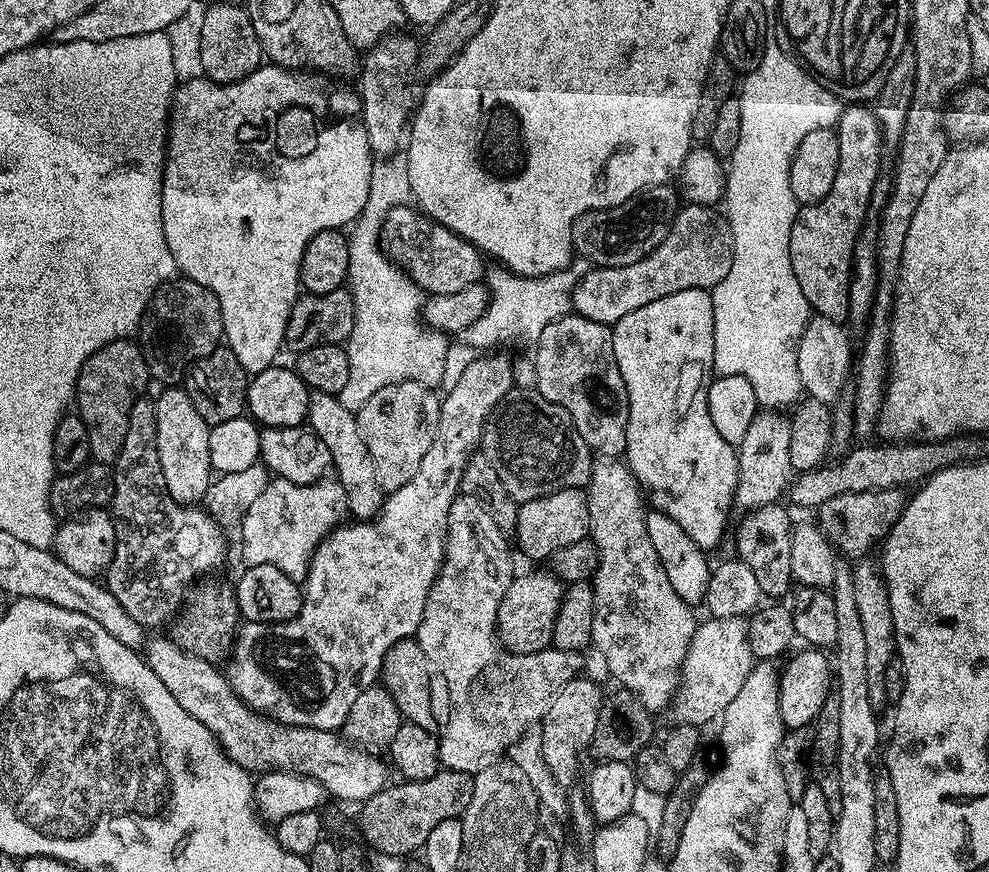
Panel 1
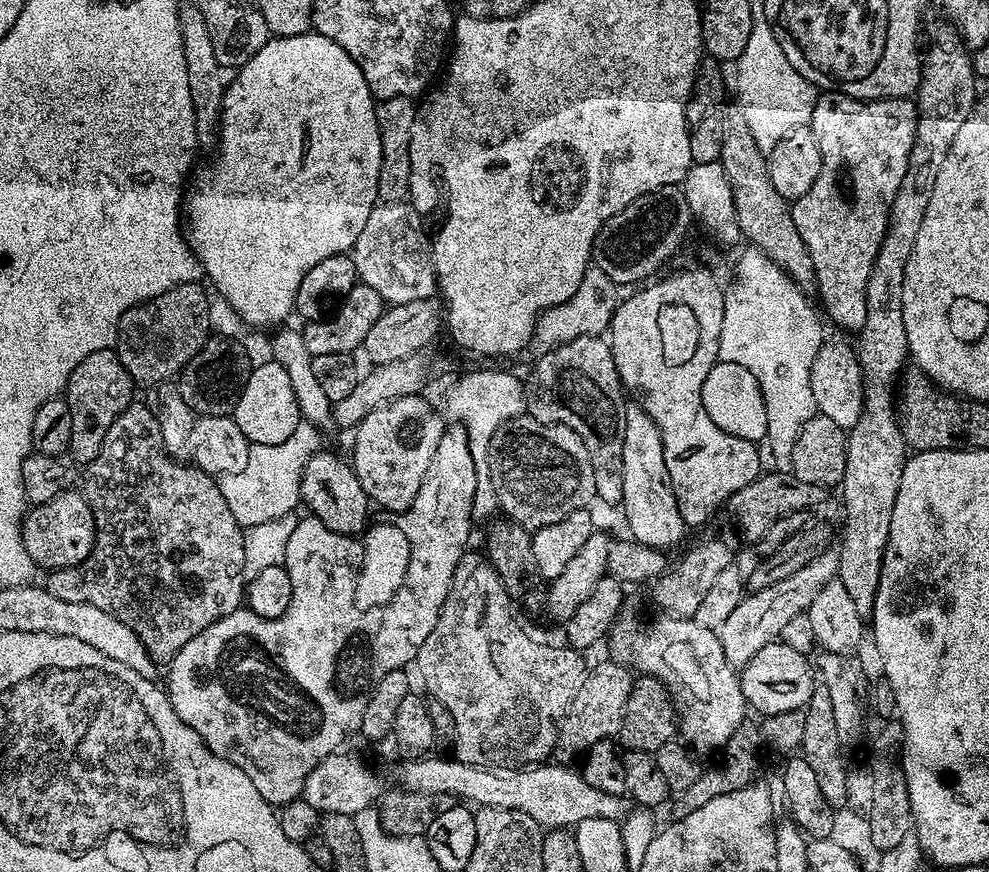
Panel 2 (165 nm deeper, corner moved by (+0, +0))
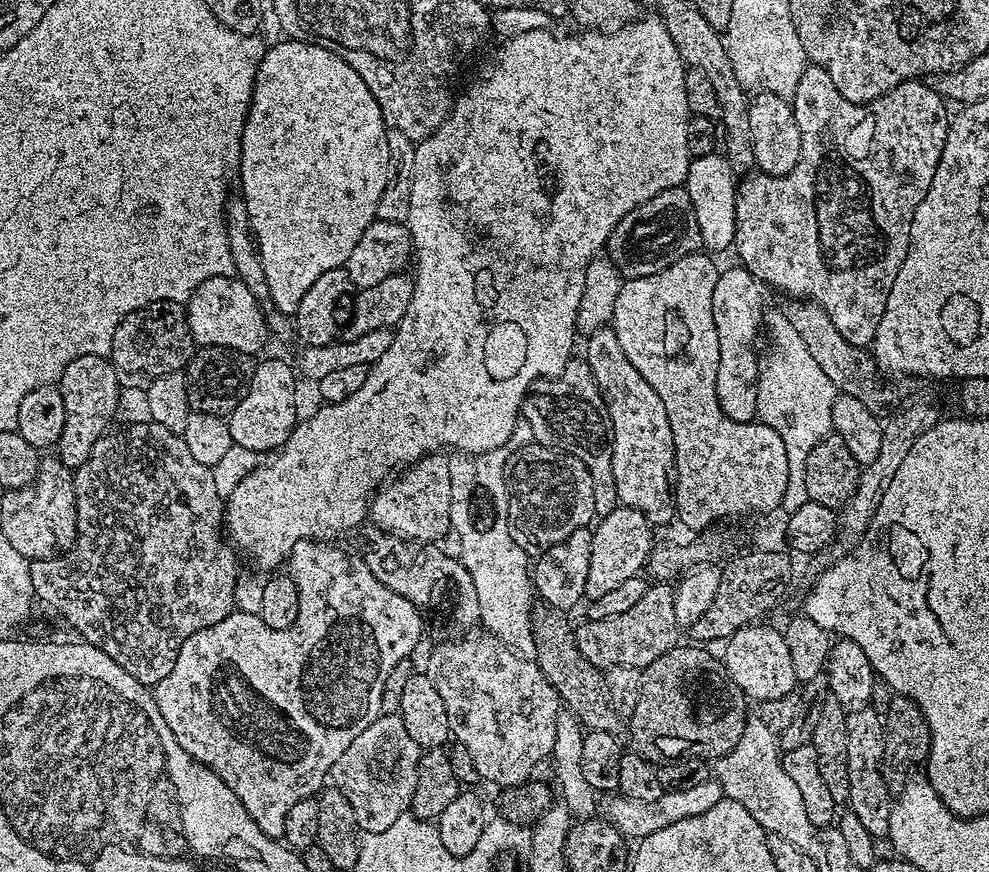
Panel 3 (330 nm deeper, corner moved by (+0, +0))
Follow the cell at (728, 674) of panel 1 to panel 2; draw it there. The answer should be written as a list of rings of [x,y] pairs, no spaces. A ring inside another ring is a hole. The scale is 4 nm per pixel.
[[[835,547],[824,549],[818,558],[814,558],[802,570],[798,570],[790,578],[782,578],[782,582],[774,582],[757,592],[748,592],[738,606],[722,622],[718,635],[722,642],[722,654],[726,654],[726,662],[737,670],[744,668],[762,646],[780,640],[780,631],[790,618],[807,613],[810,602],[814,602],[814,594],[822,590],[831,580],[837,577],[840,570],[840,554]]]

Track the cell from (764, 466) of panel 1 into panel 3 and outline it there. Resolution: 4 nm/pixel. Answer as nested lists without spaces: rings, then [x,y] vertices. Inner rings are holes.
[[[664,582],[649,586],[646,594],[642,594],[641,600],[630,610],[614,614],[614,618],[585,619],[583,623],[575,625],[578,650],[582,650],[582,658],[586,658],[586,662],[601,670],[614,666],[630,666],[643,670],[650,662],[654,662],[654,658],[662,658],[662,654],[678,644],[674,591]]]

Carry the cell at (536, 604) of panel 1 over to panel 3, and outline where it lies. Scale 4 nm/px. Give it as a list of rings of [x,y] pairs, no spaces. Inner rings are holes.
[[[617,506],[613,512],[599,517],[592,533],[590,546],[590,570],[586,574],[585,597],[589,601],[602,598],[602,594],[614,590],[626,578],[634,578],[645,571],[648,555],[652,553],[653,525],[636,508]]]

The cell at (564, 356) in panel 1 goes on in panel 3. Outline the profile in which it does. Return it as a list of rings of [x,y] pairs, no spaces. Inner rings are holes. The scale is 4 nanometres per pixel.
[[[573,358],[562,374],[536,381],[524,397],[522,416],[525,421],[528,419],[531,439],[535,443],[570,454],[582,461],[586,470],[590,470],[597,517],[613,512],[620,499],[618,486],[614,486],[612,423],[587,359]]]

